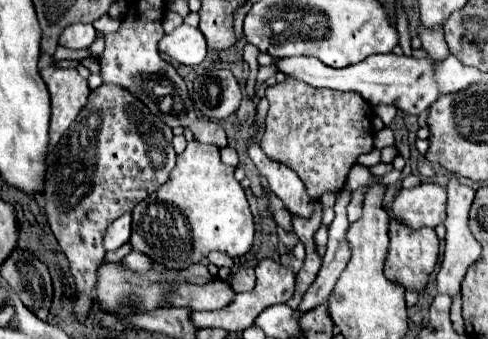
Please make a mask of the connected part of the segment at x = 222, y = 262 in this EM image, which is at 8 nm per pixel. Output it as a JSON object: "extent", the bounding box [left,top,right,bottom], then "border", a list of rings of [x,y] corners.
{"extent":[207,252,235,268],"border":[[[211,252],[207,258],[209,258],[209,262],[211,262],[211,264],[215,264],[217,268],[221,268],[221,266],[233,268],[233,264],[235,264],[235,262],[233,262],[233,258],[229,258],[227,254],[221,254],[221,252]]]}

